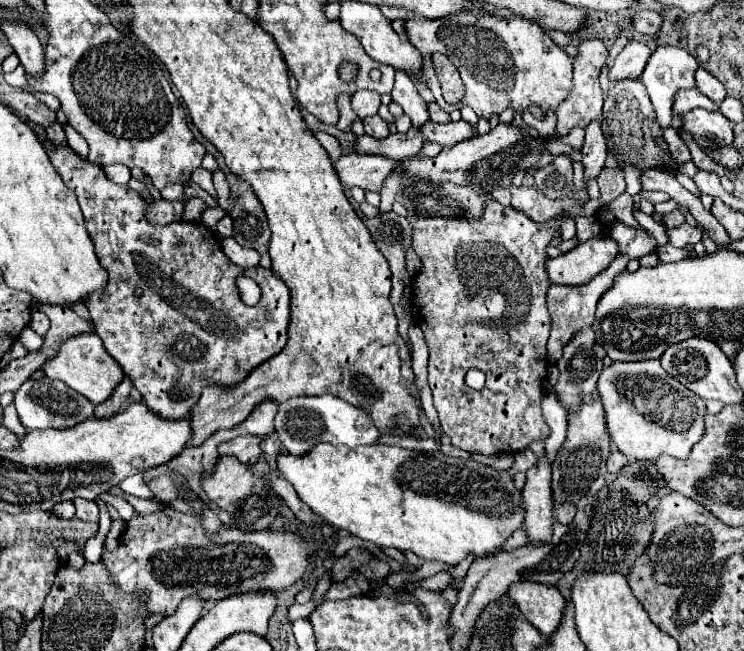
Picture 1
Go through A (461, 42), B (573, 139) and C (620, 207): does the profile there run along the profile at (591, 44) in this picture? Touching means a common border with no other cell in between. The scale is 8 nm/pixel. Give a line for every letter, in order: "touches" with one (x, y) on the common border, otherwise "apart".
A: touches (569, 87)
B: touches (570, 130)
C: apart

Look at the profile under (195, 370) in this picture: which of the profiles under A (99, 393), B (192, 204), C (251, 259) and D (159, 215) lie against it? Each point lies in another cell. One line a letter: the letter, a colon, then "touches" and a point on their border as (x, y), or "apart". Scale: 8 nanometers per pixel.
A: touches (108, 352)
B: touches (190, 221)
C: touches (232, 261)
D: touches (154, 222)

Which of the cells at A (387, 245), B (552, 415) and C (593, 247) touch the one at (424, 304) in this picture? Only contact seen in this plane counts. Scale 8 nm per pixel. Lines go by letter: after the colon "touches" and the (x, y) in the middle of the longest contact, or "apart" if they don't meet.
A: touches (412, 234)
B: touches (542, 416)
C: touches (546, 272)

